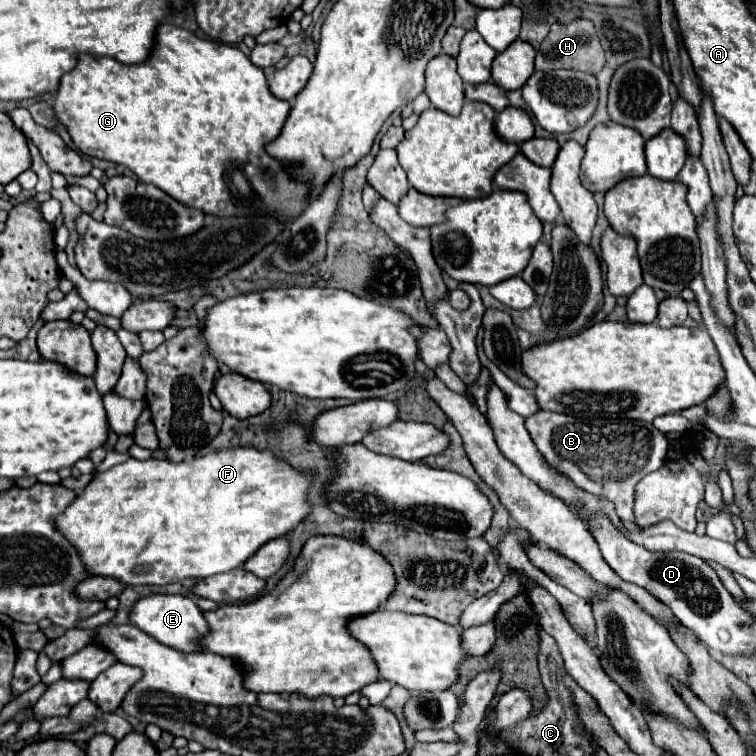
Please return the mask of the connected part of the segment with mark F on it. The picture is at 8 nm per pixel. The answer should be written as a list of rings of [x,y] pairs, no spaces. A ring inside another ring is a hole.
[[[236,448],[236,450],[220,450],[220,452],[212,452],[208,456],[196,458],[194,462],[166,462],[166,460],[134,460],[128,458],[122,464],[112,466],[106,472],[96,474],[88,486],[76,494],[76,498],[68,504],[68,508],[56,516],[56,530],[60,530],[60,534],[64,534],[64,538],[68,538],[68,542],[72,546],[76,546],[76,550],[82,554],[80,560],[84,562],[84,568],[90,576],[106,576],[106,578],[114,578],[126,586],[168,586],[176,580],[182,578],[208,578],[214,574],[222,574],[222,572],[230,572],[238,566],[242,566],[252,554],[256,554],[256,550],[274,538],[284,536],[286,532],[290,532],[292,528],[296,528],[298,522],[302,522],[308,514],[310,514],[310,506],[306,504],[306,490],[308,490],[308,476],[298,474],[290,464],[280,462],[278,458],[274,458],[268,450],[248,450],[248,448]]]

